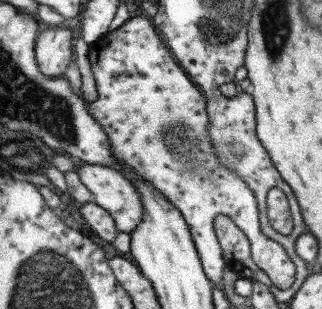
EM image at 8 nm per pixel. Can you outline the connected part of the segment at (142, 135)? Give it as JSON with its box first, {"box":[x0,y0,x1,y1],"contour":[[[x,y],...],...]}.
{"box":[88,16,294,290],"contour":[[[143,16],[129,18],[121,27],[107,33],[103,39],[89,47],[88,59],[99,90],[99,99],[89,103],[89,108],[95,119],[98,119],[106,129],[112,145],[111,151],[117,159],[115,163],[127,166],[138,178],[149,182],[168,202],[178,208],[190,230],[207,279],[213,286],[221,285],[224,261],[212,223],[215,223],[215,215],[226,215],[227,219],[231,219],[245,234],[250,243],[252,260],[270,279],[272,288],[286,290],[294,280],[293,262],[282,245],[263,235],[260,230],[257,204],[250,188],[221,163],[215,149],[208,142],[206,134],[208,117],[205,117],[206,107],[201,93],[195,89],[189,77],[175,65],[173,57],[157,37],[151,23],[143,19]]]}

